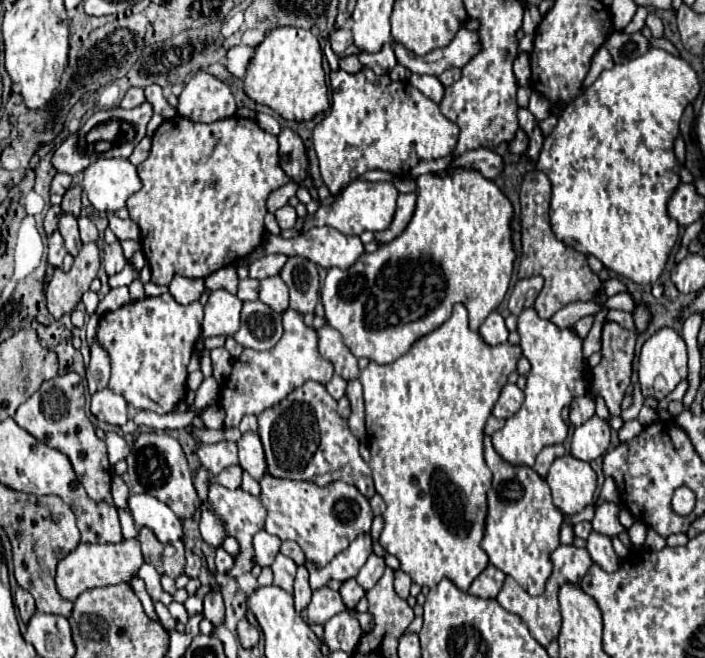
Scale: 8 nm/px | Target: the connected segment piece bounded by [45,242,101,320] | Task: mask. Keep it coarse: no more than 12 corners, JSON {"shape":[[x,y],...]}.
{"shape":[[95,242],[83,244],[69,272],[53,268],[45,288],[55,320],[73,312],[101,266]]}

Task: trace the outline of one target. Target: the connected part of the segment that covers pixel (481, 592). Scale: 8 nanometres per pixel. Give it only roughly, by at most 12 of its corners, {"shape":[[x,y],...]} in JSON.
{"shape":[[491,564],[469,586],[471,596],[495,598],[505,574]]}

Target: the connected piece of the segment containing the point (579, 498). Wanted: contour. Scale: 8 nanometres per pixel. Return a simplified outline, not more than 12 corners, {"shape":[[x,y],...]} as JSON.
{"shape":[[565,454],[545,480],[555,508],[579,514],[593,502],[597,476]]}

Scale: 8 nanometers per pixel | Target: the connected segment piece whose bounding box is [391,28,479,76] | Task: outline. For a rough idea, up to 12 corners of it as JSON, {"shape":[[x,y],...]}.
{"shape":[[461,28],[449,46],[413,56],[391,42],[397,62],[417,74],[441,76],[479,52],[477,32]]}

